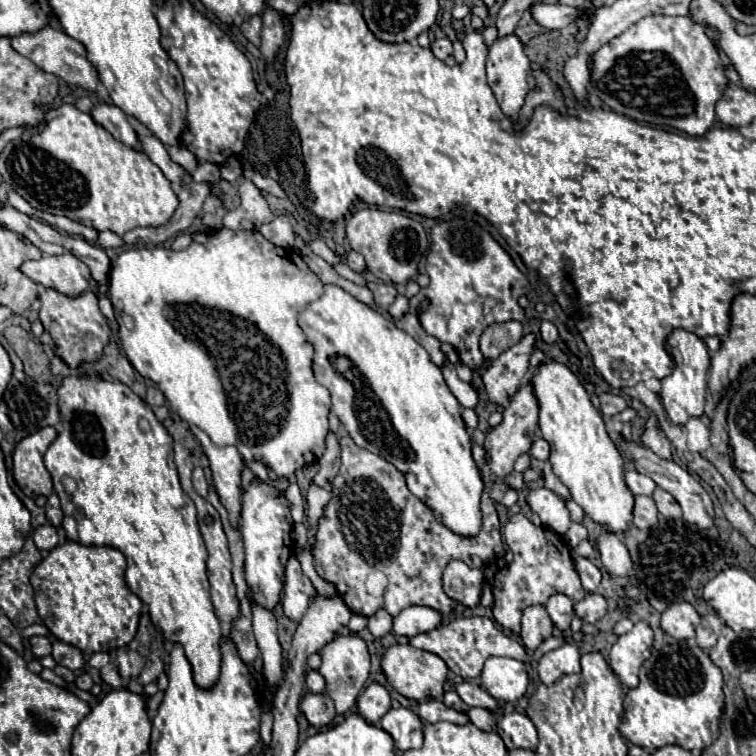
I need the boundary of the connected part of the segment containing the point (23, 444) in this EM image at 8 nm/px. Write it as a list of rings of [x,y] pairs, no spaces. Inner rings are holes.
[[[46,426],[44,430],[20,440],[14,450],[12,474],[22,492],[30,498],[52,494],[52,478],[44,468],[44,450],[48,450],[56,434],[56,428]]]

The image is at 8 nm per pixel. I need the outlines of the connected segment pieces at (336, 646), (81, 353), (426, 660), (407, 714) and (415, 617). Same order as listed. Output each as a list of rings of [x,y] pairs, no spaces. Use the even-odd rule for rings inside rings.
[[[350,632],[346,636],[334,636],[326,646],[322,646],[318,650],[320,658],[322,658],[322,666],[320,666],[320,674],[326,680],[326,694],[334,700],[336,704],[336,712],[338,714],[346,714],[348,710],[354,708],[356,698],[360,694],[360,690],[364,688],[366,680],[368,680],[368,672],[370,672],[370,654],[366,648],[366,642]]]
[[[46,288],[40,294],[40,322],[44,330],[50,332],[52,340],[56,342],[56,354],[66,360],[68,366],[78,366],[82,360],[98,360],[102,354],[104,344],[110,340],[110,328],[104,314],[98,308],[98,298],[92,290],[82,292],[80,296],[66,296],[58,290]]]
[[[394,644],[382,656],[382,672],[388,684],[410,700],[424,700],[424,698],[438,698],[444,692],[444,682],[448,674],[448,666],[442,658],[432,652],[418,650],[412,644]]]
[[[410,708],[388,710],[382,716],[380,726],[382,730],[386,730],[392,736],[394,746],[402,752],[422,746],[422,726],[424,724]]]
[[[410,606],[394,618],[392,632],[396,636],[412,638],[416,634],[434,630],[436,626],[440,626],[440,622],[442,622],[442,616],[436,614],[436,610],[428,610],[426,606]]]

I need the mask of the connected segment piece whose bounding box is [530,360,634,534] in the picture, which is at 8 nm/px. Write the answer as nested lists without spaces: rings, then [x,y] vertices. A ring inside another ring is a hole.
[[[556,360],[540,364],[530,378],[530,386],[538,398],[538,428],[542,438],[550,444],[550,464],[556,476],[568,486],[572,500],[578,502],[596,524],[622,534],[632,522],[634,496],[624,484],[624,460],[606,432],[602,414],[592,406],[588,392],[572,370]]]

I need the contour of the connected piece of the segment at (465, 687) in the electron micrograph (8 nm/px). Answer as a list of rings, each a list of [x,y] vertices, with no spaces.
[[[460,682],[454,686],[454,690],[468,706],[482,706],[496,714],[500,712],[500,704],[486,690],[482,690],[476,682]]]

